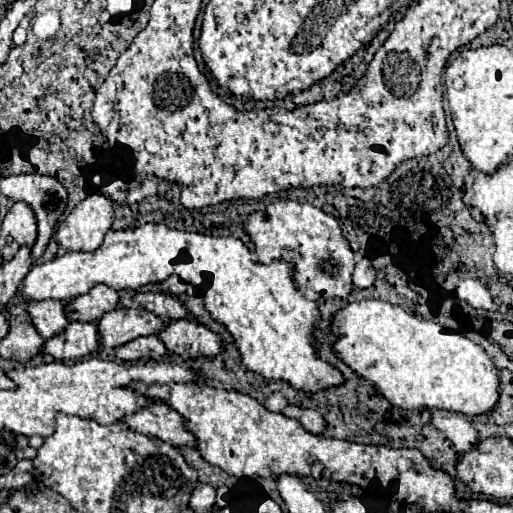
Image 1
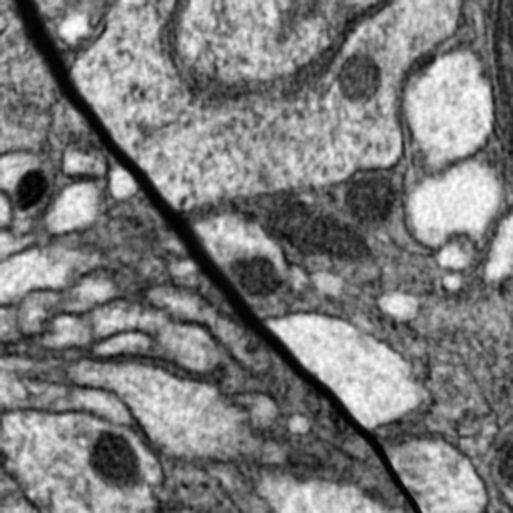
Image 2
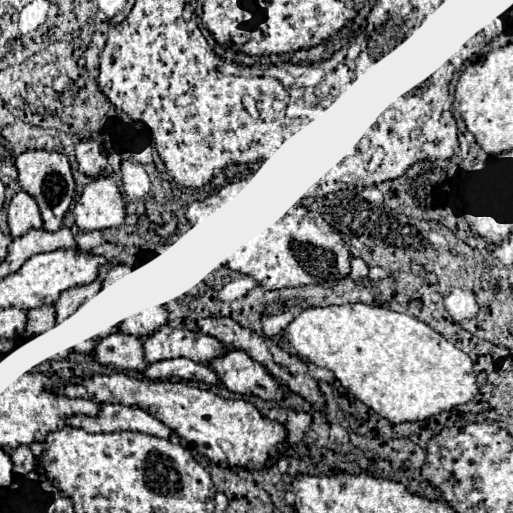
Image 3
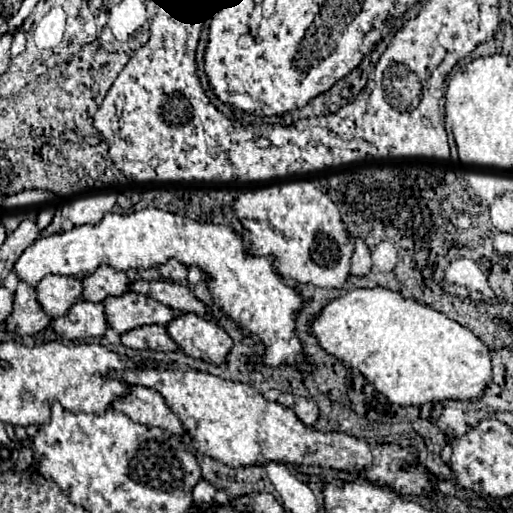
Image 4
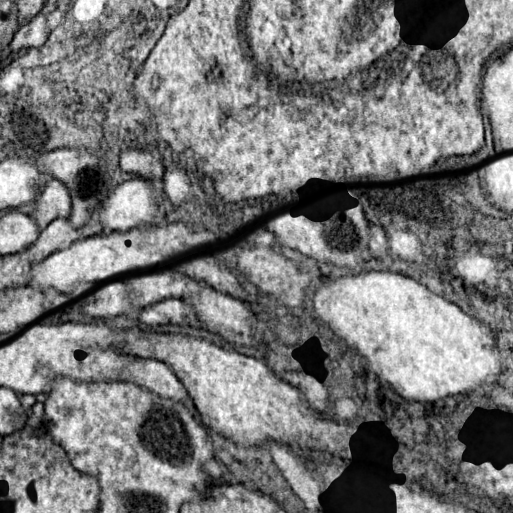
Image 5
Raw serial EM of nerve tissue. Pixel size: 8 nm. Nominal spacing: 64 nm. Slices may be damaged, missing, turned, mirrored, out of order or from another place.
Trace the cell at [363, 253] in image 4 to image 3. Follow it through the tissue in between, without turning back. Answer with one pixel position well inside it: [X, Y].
[360, 269]

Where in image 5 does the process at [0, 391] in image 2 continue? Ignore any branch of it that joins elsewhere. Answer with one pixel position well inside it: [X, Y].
[12, 364]

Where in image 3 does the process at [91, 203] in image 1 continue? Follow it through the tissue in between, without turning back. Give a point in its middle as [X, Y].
[101, 208]

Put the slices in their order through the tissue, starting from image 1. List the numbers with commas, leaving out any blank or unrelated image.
1, 4, 5, 2, 3

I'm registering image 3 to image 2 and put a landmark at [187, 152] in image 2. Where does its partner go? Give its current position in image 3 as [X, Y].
[220, 124]

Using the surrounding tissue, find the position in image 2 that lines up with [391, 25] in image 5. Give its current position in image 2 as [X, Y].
[313, 39]

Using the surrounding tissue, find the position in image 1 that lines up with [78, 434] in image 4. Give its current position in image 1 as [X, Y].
[78, 443]

